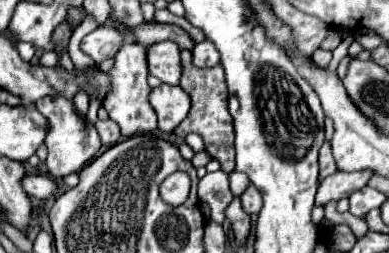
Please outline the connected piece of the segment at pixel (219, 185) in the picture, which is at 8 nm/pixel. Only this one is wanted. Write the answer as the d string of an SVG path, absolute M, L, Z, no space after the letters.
M223 170L205 174L198 183L198 197L210 207L210 219L217 224L223 224L225 210L234 197L229 190L227 174Z

